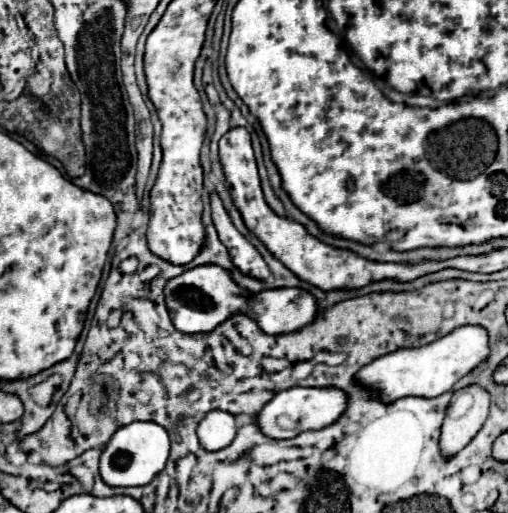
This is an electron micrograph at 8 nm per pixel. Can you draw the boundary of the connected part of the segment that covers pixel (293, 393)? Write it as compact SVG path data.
M291 387L275 393L257 417L261 431L271 439L291 439L303 431L325 429L339 421L347 409L347 393L339 387Z

